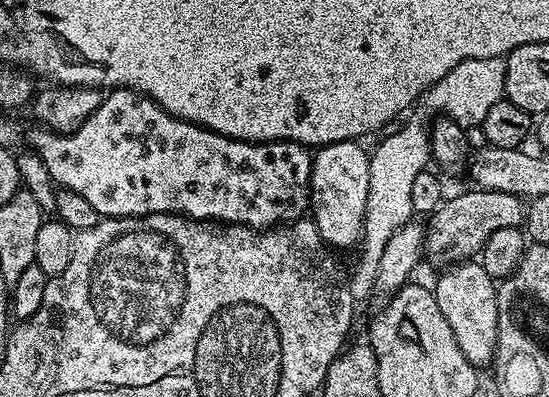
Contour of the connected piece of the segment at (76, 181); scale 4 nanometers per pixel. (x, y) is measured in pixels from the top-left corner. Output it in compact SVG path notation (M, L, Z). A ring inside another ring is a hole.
M120 87L111 90L103 98L102 103L91 115L85 119L75 131L52 131L49 129L37 129L30 135L29 145L32 151L37 154L44 165L47 166L55 184L59 188L80 193L80 197L86 198L96 209L99 216L111 219L132 219L140 215L184 215L188 219L199 221L217 221L222 225L237 225L240 227L253 227L255 229L273 229L279 225L294 222L295 219L303 218L310 207L310 174L314 157L311 148L303 143L293 143L278 139L275 143L245 143L243 139L233 139L227 135L221 135L201 127L195 123L189 123L178 119L175 115L168 114L157 101L149 99L140 91L132 91L129 87Z

